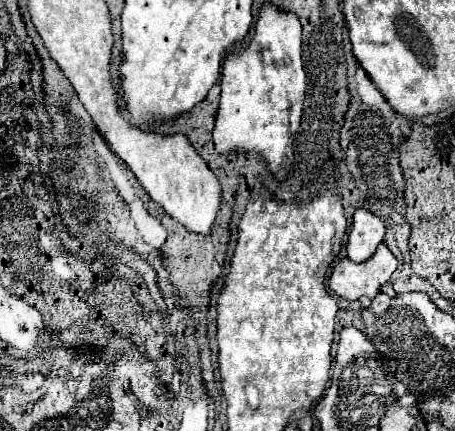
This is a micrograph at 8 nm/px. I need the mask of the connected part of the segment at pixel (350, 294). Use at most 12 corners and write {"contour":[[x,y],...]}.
{"contour":[[384,243],[364,263],[348,257],[330,275],[338,297],[376,297],[396,257]]}

